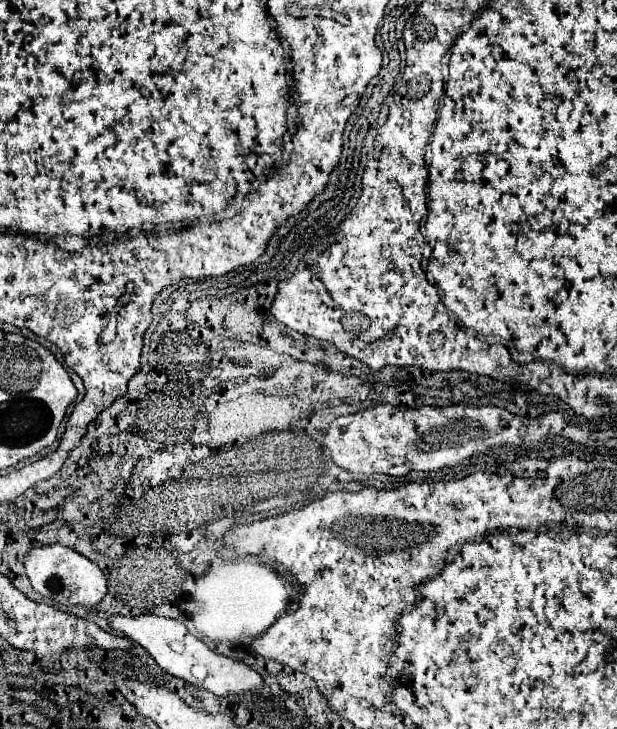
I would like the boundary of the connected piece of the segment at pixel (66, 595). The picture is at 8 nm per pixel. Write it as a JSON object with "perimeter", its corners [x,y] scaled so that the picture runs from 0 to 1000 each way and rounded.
{"perimeter":[[[81,745],[81,748],[55,748],[45,761],[39,764],[39,778],[42,778],[42,789],[52,800],[52,805],[78,819],[88,822],[91,827],[100,830],[133,830],[133,833],[149,833],[159,824],[165,824],[165,819],[172,816],[172,791],[165,786],[165,781],[149,772],[146,767],[139,767],[136,761],[130,761],[126,756],[104,750],[97,745]]]}

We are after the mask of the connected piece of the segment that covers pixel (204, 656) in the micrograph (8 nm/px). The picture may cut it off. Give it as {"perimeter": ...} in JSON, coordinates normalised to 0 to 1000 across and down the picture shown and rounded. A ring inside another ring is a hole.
{"perimeter":[[[178,844],[175,857],[185,866],[201,868],[207,877],[227,882],[269,923],[292,929],[311,940],[331,942],[357,956],[366,956],[373,951],[392,951],[392,948],[425,940],[425,929],[412,918],[405,918],[399,909],[386,909],[373,901],[340,893],[324,877],[305,868],[301,857],[295,857],[285,849],[256,846],[256,844],[224,844],[224,846]]]}

